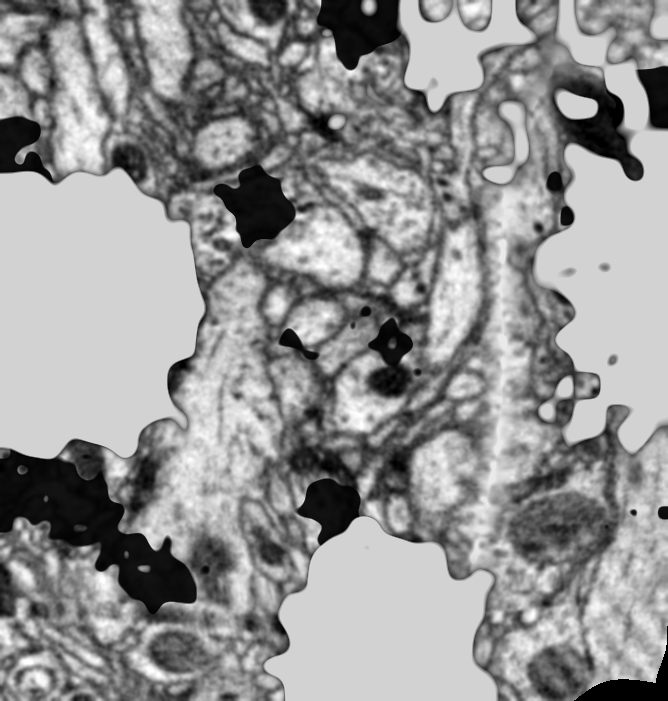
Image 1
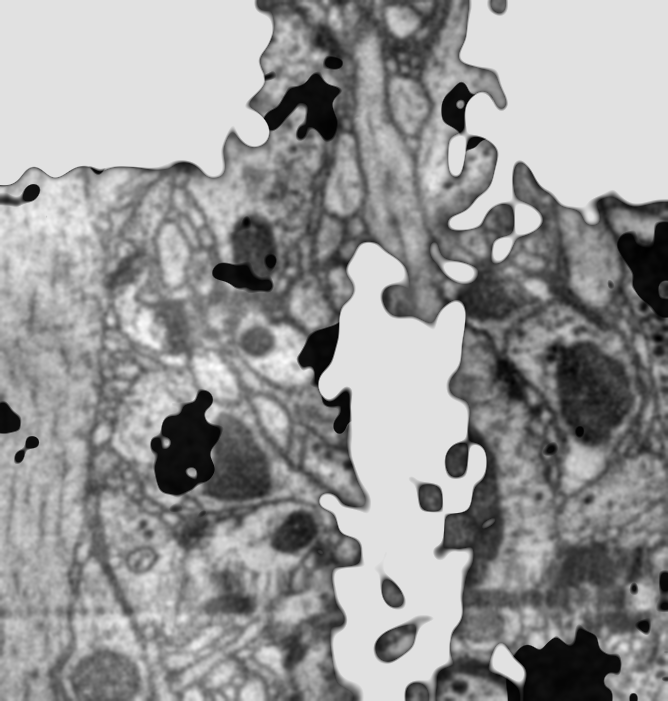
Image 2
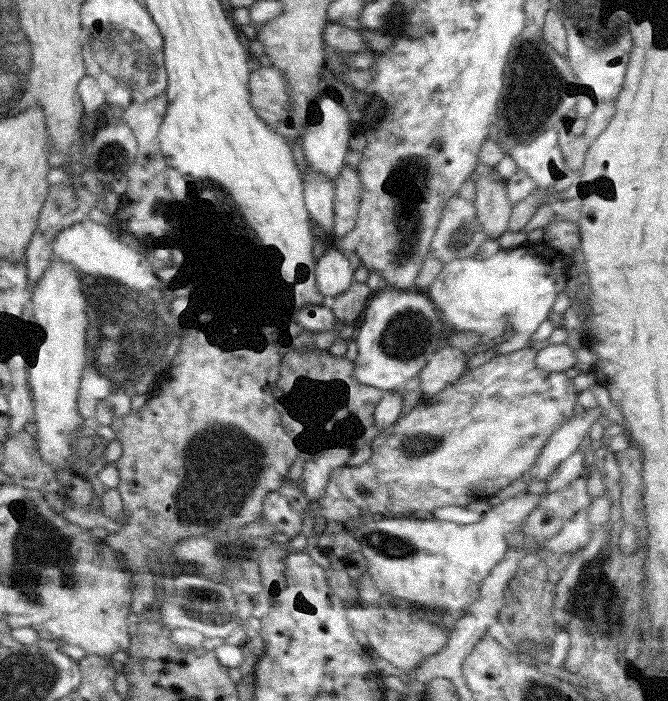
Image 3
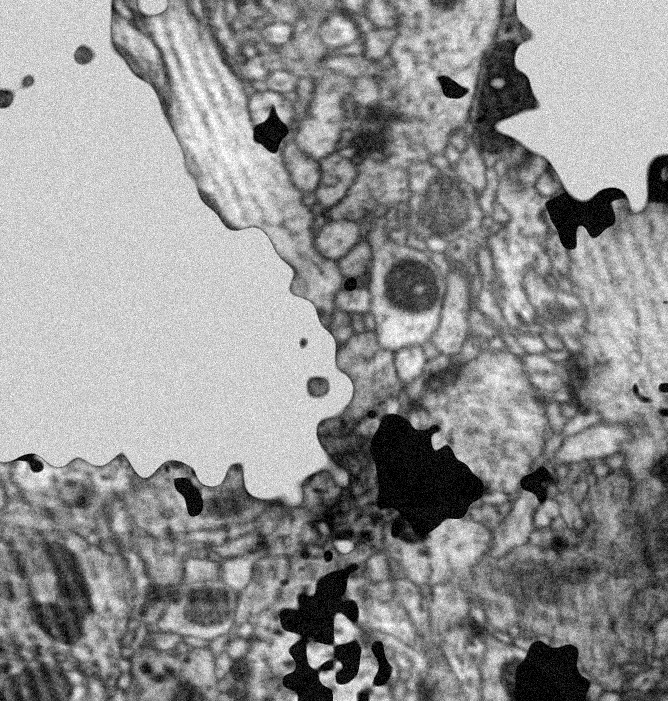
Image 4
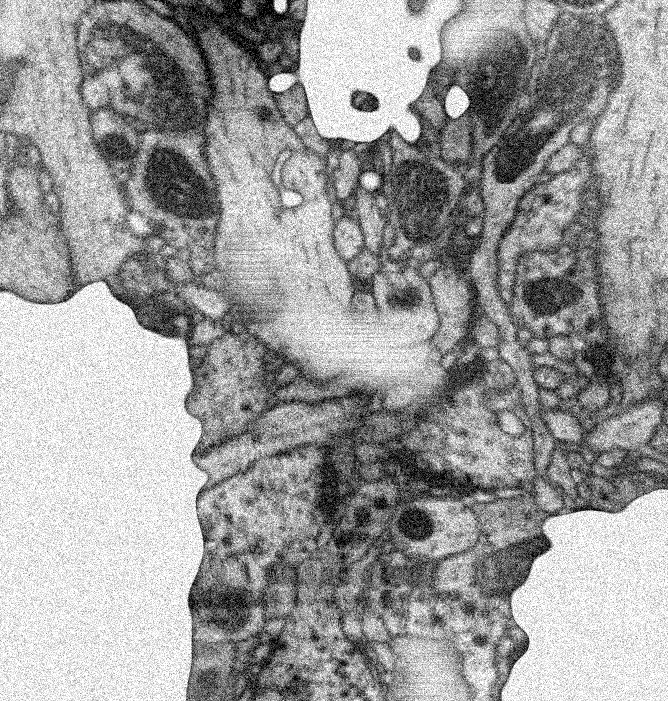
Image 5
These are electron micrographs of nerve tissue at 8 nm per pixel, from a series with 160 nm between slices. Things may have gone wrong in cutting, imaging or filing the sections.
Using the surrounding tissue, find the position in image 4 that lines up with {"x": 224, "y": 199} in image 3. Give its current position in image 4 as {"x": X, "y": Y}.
{"x": 216, "y": 204}

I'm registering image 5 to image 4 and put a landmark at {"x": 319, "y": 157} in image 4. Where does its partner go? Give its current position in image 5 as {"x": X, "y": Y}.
{"x": 329, "y": 147}

